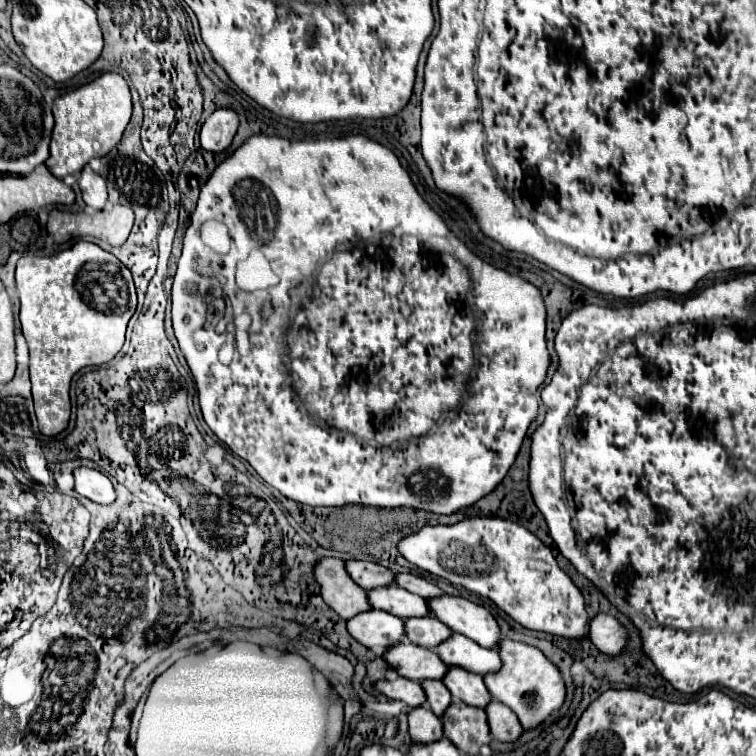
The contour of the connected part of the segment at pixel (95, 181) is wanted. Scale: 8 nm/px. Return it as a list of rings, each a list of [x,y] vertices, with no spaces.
[[[89,165],[83,167],[79,175],[79,189],[83,195],[83,201],[91,209],[103,209],[107,203],[107,187],[101,175],[93,173]]]

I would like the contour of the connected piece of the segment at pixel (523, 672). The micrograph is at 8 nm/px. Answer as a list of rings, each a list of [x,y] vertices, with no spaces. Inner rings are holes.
[[[501,639],[497,645],[503,667],[495,673],[485,675],[485,685],[495,701],[505,703],[513,709],[523,729],[539,725],[553,709],[559,709],[565,699],[565,685],[559,669],[537,649],[513,639]]]

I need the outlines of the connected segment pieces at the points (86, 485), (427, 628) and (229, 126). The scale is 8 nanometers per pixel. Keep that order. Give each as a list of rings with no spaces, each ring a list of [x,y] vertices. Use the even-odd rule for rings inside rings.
[[[79,467],[73,471],[73,475],[75,475],[75,491],[79,495],[83,495],[95,503],[103,503],[103,505],[109,505],[117,499],[115,487],[103,471]]]
[[[435,617],[405,619],[405,633],[411,643],[421,647],[431,647],[431,649],[435,649],[439,643],[443,643],[453,635],[453,631]]]
[[[231,109],[213,111],[201,127],[201,147],[211,153],[223,153],[239,127],[237,113]]]

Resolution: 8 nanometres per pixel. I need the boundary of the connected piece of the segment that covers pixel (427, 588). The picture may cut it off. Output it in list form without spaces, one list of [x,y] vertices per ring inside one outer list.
[[[395,573],[395,583],[411,593],[417,593],[421,597],[437,597],[443,595],[443,591],[429,579],[419,577],[419,575],[411,575],[411,573]]]

